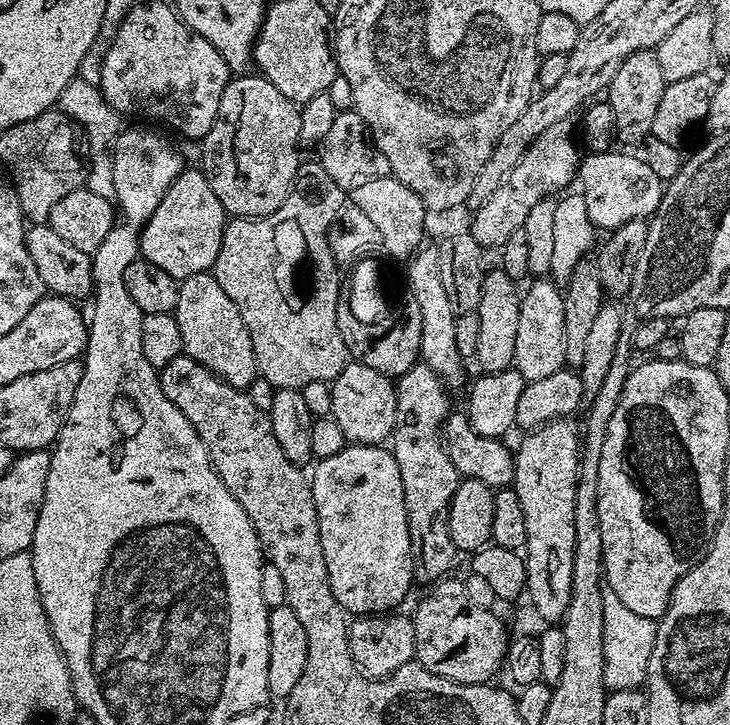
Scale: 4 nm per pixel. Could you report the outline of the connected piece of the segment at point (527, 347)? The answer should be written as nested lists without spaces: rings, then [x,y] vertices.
[[[536,278],[531,281],[533,284],[523,289],[520,298],[520,313],[518,314],[518,338],[514,342],[513,365],[522,374],[525,382],[540,378],[547,378],[550,374],[565,367],[564,355],[566,346],[564,345],[564,323],[566,314],[564,313],[564,293],[551,279]]]

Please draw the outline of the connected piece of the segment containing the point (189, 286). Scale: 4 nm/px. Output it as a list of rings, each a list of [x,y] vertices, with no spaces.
[[[211,271],[190,274],[179,281],[178,302],[175,317],[182,334],[183,355],[194,358],[206,370],[222,378],[232,388],[247,390],[257,380],[254,346],[250,342],[250,330],[238,314],[238,306],[230,302],[226,290],[218,286],[218,278]]]

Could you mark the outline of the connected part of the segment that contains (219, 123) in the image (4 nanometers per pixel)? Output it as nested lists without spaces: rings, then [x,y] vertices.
[[[240,74],[229,79],[226,90],[222,90],[222,102],[218,102],[214,126],[210,126],[210,134],[206,134],[199,145],[199,163],[206,182],[210,182],[210,190],[214,190],[229,217],[269,216],[286,202],[292,192],[302,163],[300,147],[300,110],[297,104],[286,98],[286,94],[281,94],[265,76]]]

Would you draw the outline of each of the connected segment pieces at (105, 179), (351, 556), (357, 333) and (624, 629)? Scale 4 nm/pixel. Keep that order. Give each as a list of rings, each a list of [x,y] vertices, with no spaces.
[[[79,78],[71,80],[66,86],[66,90],[62,90],[58,108],[59,111],[66,113],[71,118],[73,124],[82,129],[83,139],[84,136],[88,139],[88,152],[86,148],[86,187],[102,198],[115,201],[112,144],[122,131],[122,123],[120,124],[120,120],[122,121],[121,113],[115,112],[108,105],[106,98],[97,85]]]
[[[348,444],[341,452],[330,458],[319,461],[317,468],[310,472],[310,483],[314,494],[314,506],[318,514],[318,530],[322,538],[322,554],[326,558],[326,570],[330,578],[330,590],[334,590],[334,598],[338,598],[345,613],[353,617],[374,616],[388,614],[396,608],[408,596],[408,591],[414,585],[414,569],[412,567],[412,547],[410,546],[410,526],[406,522],[406,502],[402,490],[402,474],[398,474],[398,462],[393,458],[387,447],[379,444]]]
[[[404,294],[400,305],[397,308],[395,305],[387,316],[369,324],[360,324],[358,318],[354,318],[344,298],[336,304],[336,317],[349,357],[358,358],[359,363],[370,366],[370,370],[378,370],[378,374],[399,378],[421,359],[422,313],[418,310],[418,302],[414,302],[410,294]]]
[[[611,590],[602,591],[602,658],[604,686],[608,692],[640,688],[648,679],[650,654],[654,654],[657,621],[634,614]]]

